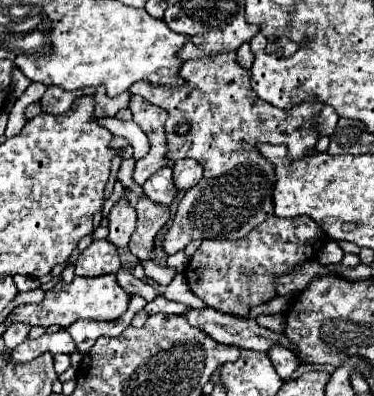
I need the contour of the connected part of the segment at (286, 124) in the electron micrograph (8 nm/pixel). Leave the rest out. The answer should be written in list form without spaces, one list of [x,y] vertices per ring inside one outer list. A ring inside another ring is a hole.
[[[227,52],[225,56],[205,56],[201,60],[189,60],[183,62],[179,76],[185,80],[183,86],[175,88],[159,88],[153,84],[137,82],[129,90],[131,94],[143,96],[147,102],[161,106],[167,110],[167,122],[165,122],[165,134],[167,134],[167,154],[165,158],[176,162],[180,159],[192,158],[203,166],[203,180],[187,190],[185,198],[179,202],[177,214],[173,218],[171,228],[165,234],[163,240],[163,252],[167,256],[185,250],[185,246],[191,240],[237,240],[247,236],[255,226],[265,222],[269,216],[273,216],[273,180],[275,172],[273,166],[257,152],[257,142],[269,142],[269,144],[283,144],[287,146],[287,156],[301,158],[307,150],[315,148],[317,132],[313,132],[313,116],[323,108],[321,102],[311,104],[299,104],[293,110],[277,108],[265,100],[261,100],[251,90],[251,72],[241,68],[235,60],[235,52]],[[179,120],[189,120],[191,130],[185,136],[175,134],[175,126]]]

